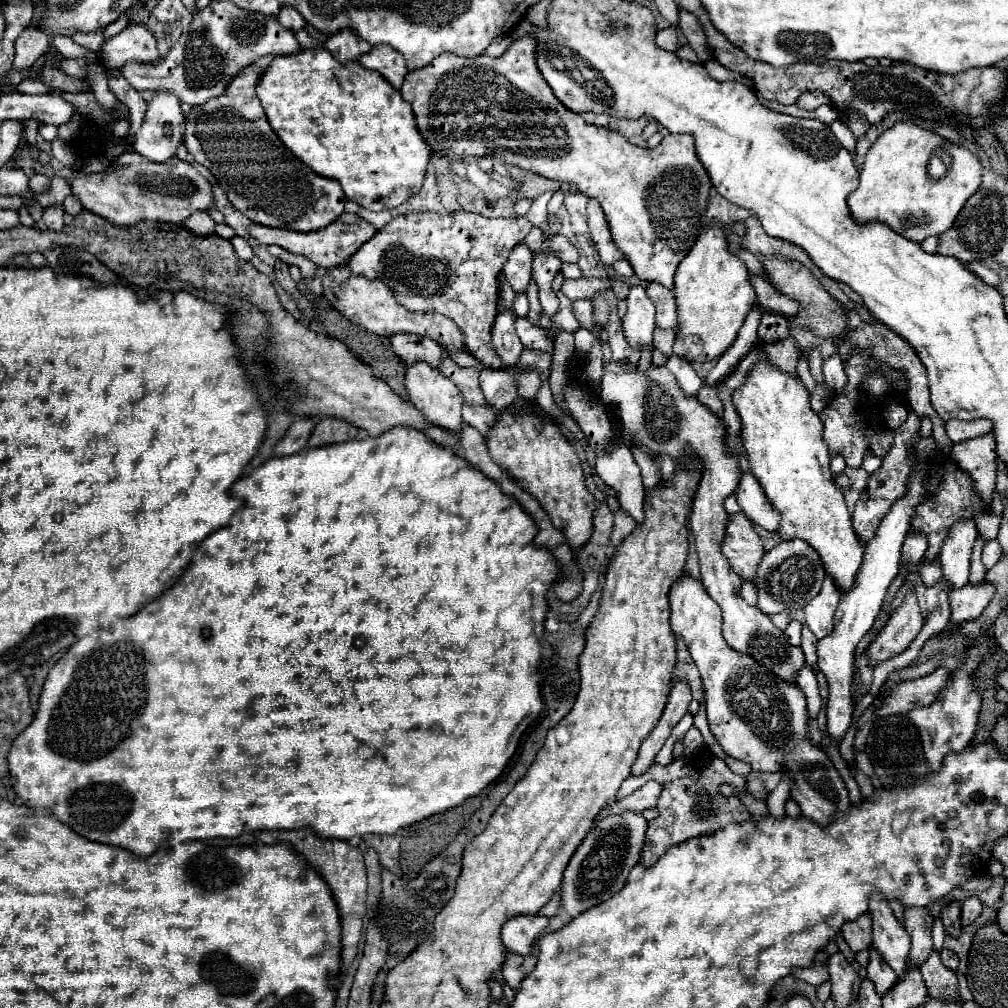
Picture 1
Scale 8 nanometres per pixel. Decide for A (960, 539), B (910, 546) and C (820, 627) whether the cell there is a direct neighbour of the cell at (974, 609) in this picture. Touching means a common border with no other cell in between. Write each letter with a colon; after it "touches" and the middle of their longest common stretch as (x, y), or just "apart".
A: touches (959, 587)
B: apart
C: apart

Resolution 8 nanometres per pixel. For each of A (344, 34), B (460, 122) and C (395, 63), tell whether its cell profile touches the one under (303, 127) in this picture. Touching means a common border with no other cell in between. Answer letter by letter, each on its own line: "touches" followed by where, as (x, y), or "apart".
A: touches (336, 58)
B: touches (414, 117)
C: touches (379, 74)

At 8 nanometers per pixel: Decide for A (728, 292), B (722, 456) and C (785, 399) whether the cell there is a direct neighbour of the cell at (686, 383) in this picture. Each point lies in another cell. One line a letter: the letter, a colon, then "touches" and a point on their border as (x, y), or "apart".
A: touches (682, 357)
B: touches (678, 382)
C: apart

